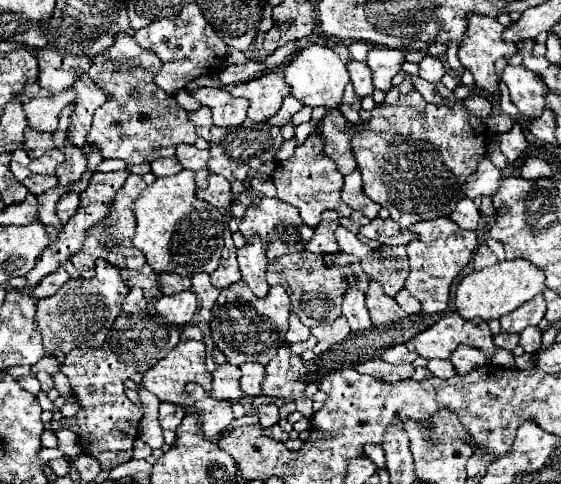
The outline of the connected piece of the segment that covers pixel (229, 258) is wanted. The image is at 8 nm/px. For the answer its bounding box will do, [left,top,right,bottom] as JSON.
[211,224,241,288]

